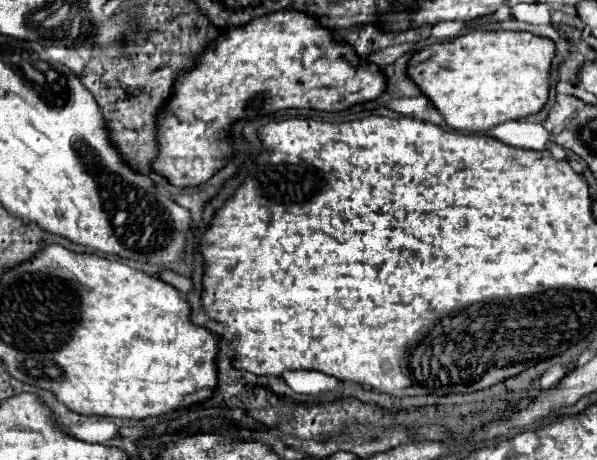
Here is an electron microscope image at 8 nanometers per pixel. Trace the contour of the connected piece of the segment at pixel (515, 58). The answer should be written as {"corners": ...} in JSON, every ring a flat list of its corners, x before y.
{"corners":[[472,30,414,54,408,74,442,112,448,126,460,132,488,132,502,122,538,114,546,106,554,54,552,40,530,32]]}

